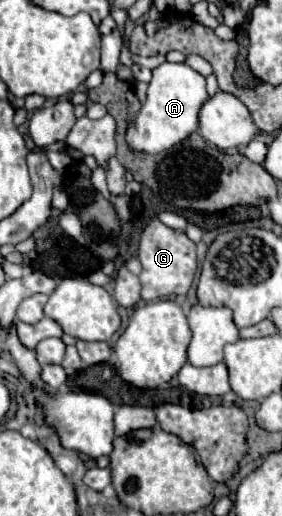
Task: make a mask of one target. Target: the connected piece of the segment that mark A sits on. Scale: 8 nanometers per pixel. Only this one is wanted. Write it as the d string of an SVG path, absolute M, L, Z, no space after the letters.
M165 62L153 70L153 80L149 82L147 100L143 102L139 114L127 126L127 146L133 152L161 154L171 146L183 142L199 126L199 110L207 102L205 78L189 68L187 64Z

